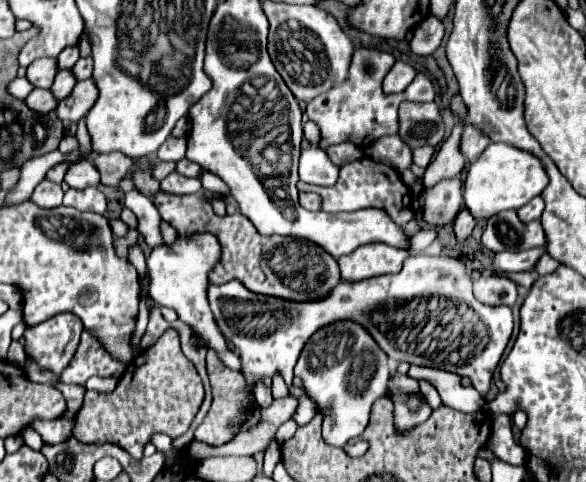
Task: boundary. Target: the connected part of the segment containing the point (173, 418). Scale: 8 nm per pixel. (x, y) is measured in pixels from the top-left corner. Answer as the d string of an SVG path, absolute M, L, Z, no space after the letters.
M167 330L151 348L143 350L135 358L133 366L125 370L113 392L89 390L85 394L83 406L75 418L75 438L91 444L115 442L135 460L141 460L143 446L155 432L163 432L171 438L187 432L203 400L203 382L195 372L195 366L183 356L179 334L175 330Z

